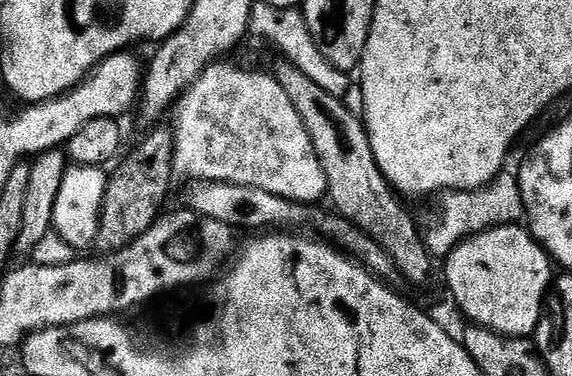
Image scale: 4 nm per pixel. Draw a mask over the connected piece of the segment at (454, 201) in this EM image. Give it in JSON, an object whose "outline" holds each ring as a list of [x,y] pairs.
{"outline":[[[505,170],[484,188],[472,192],[446,192],[439,197],[440,205],[428,220],[428,229],[422,235],[429,254],[433,258],[446,258],[464,240],[482,234],[491,228],[504,228],[508,224],[519,225],[525,219],[519,175]]]}

